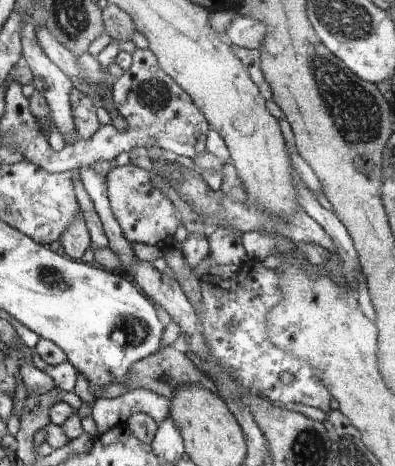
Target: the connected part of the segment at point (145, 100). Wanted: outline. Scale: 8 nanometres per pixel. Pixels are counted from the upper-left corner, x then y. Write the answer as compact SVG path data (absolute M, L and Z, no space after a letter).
M138 48L132 55L134 59L131 68L124 71L112 86L114 102L119 114L125 117L127 128L119 130L112 123L108 123L89 140L79 138L75 144L65 144L61 151L53 150L47 137L39 134L23 151L25 158L48 172L62 173L95 166L99 162L111 162L121 152L131 152L135 147L148 149L158 146L170 156L186 156L193 160L206 153L207 132L211 126L207 117L199 111L193 97L161 68L158 58L150 48Z

